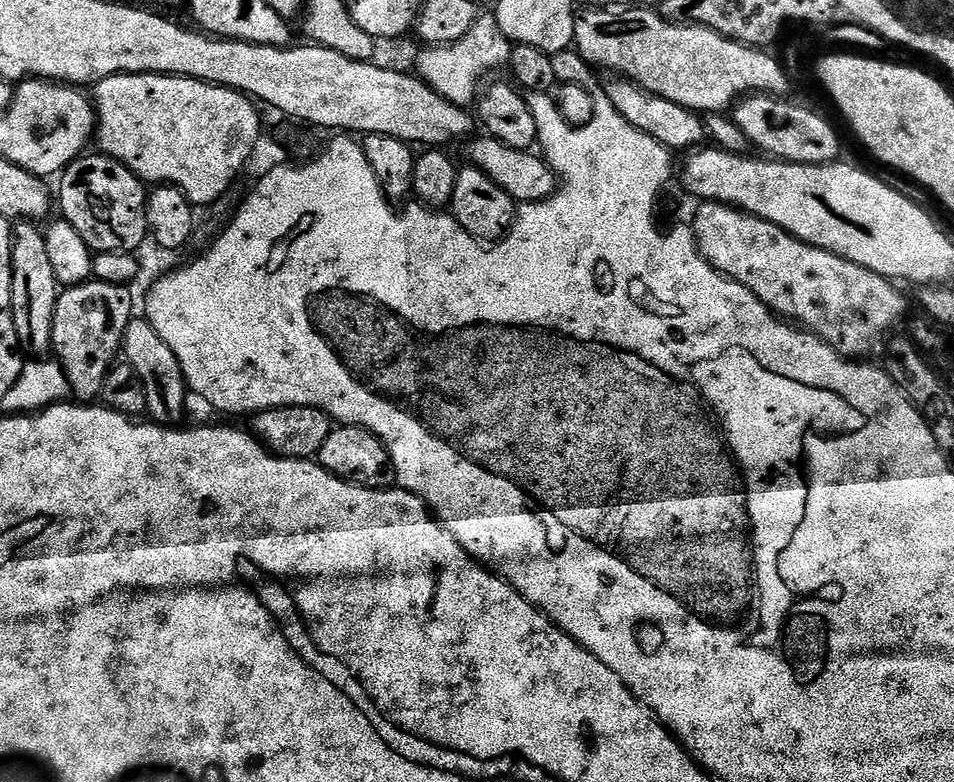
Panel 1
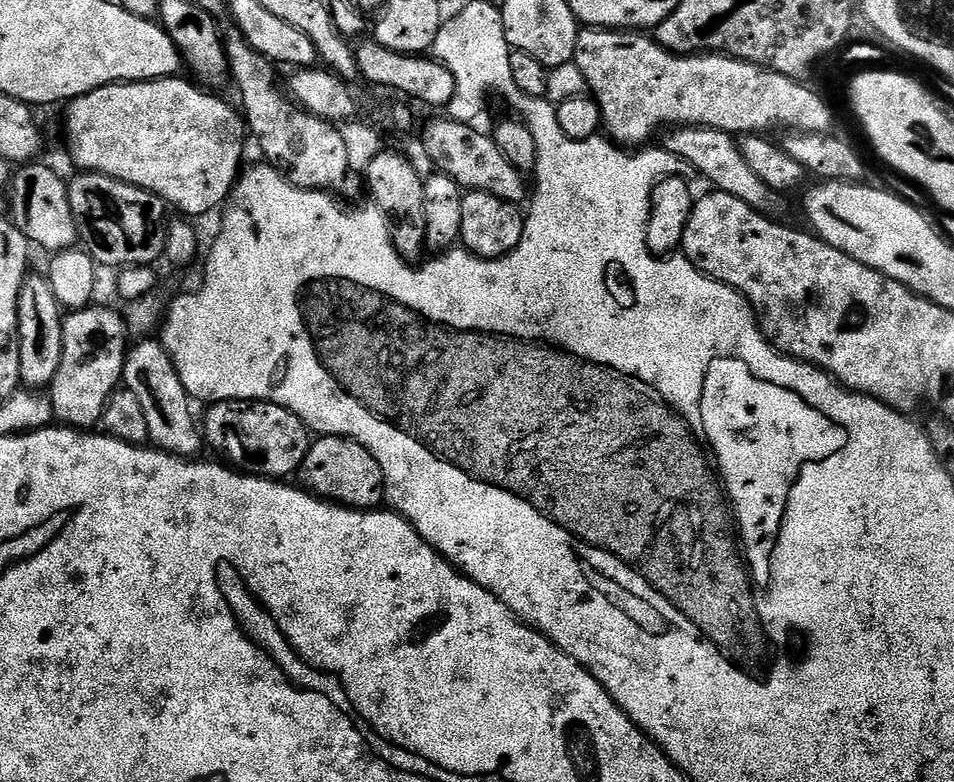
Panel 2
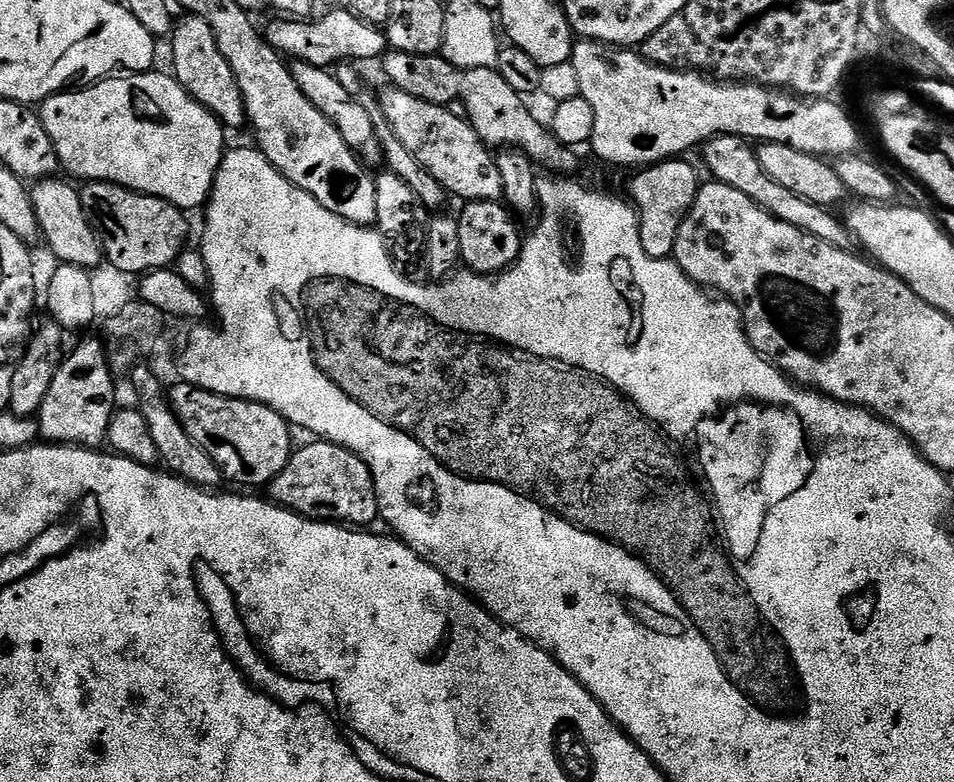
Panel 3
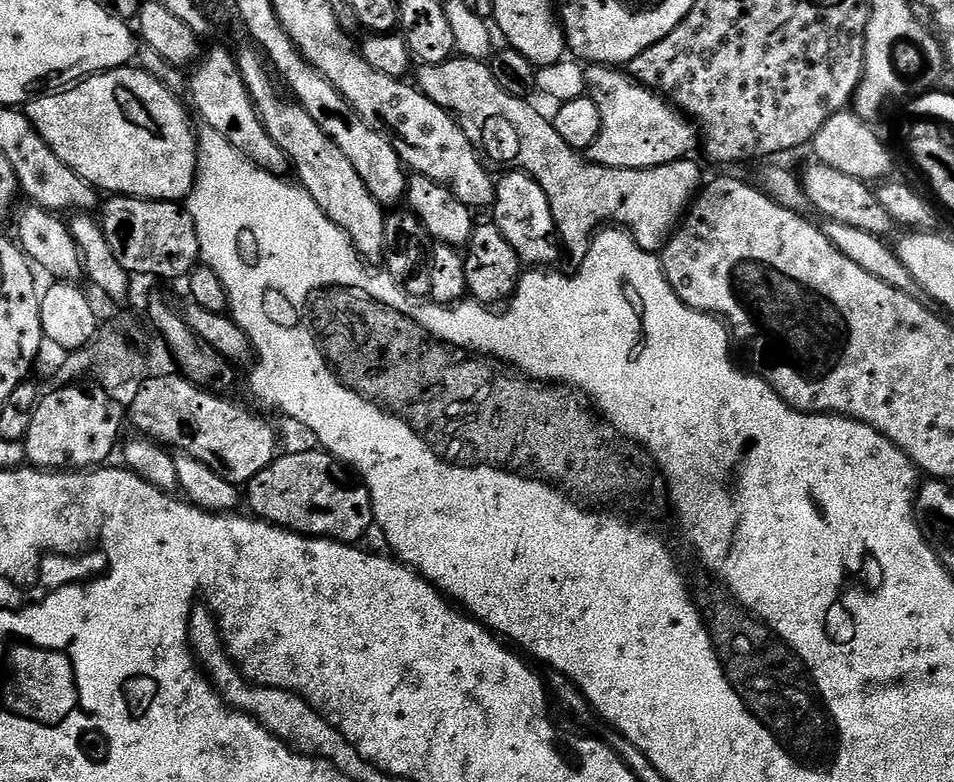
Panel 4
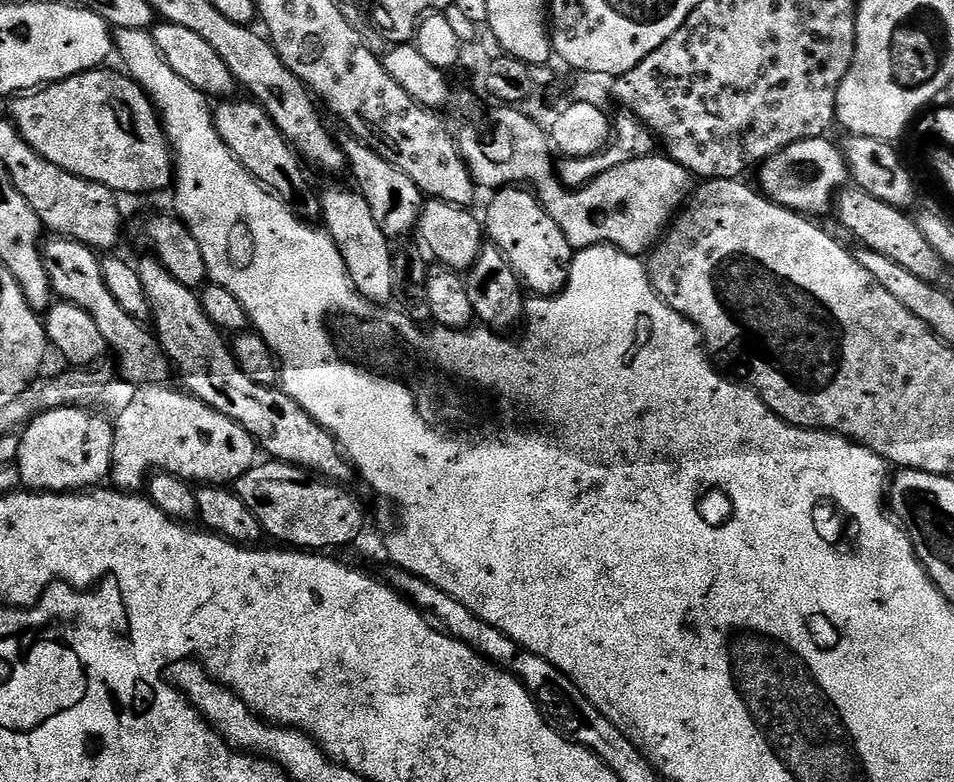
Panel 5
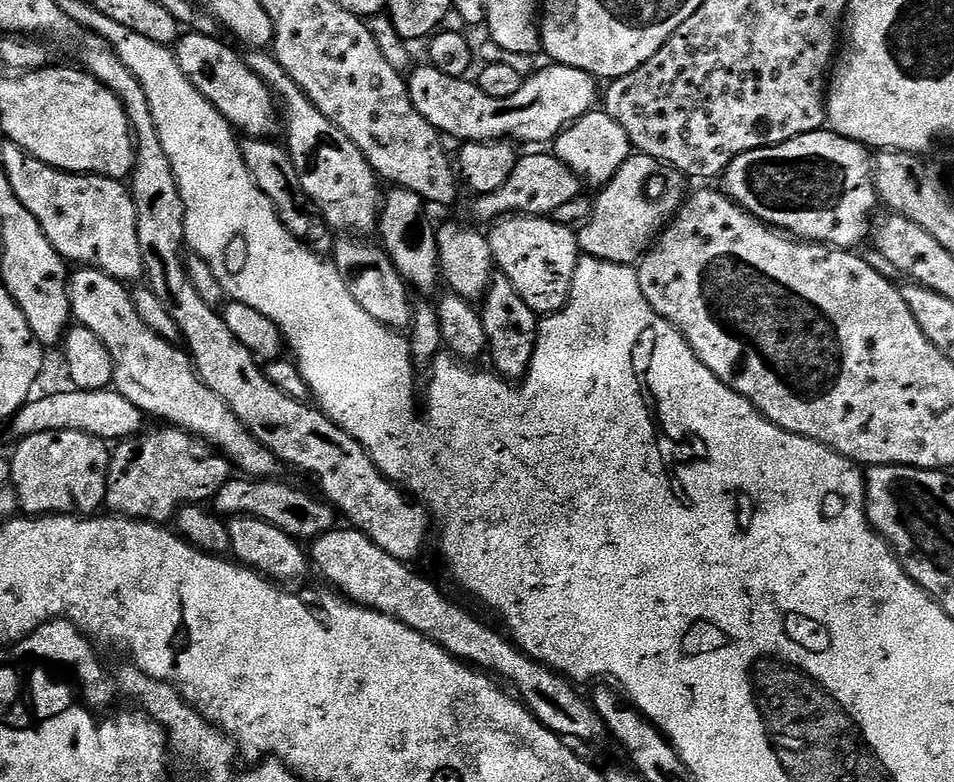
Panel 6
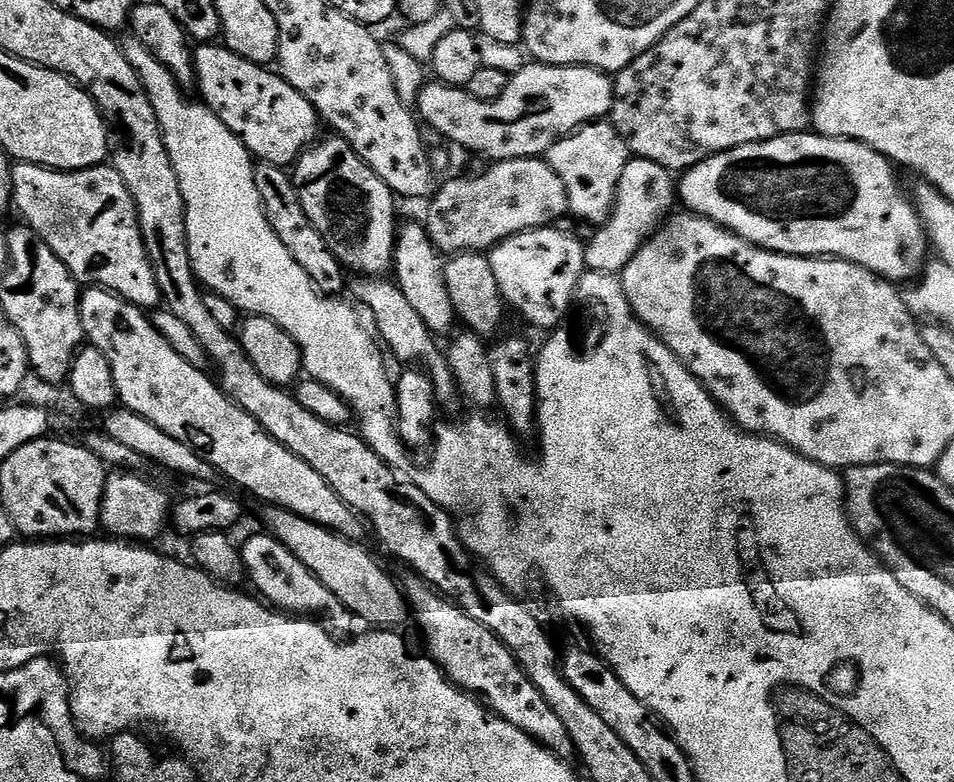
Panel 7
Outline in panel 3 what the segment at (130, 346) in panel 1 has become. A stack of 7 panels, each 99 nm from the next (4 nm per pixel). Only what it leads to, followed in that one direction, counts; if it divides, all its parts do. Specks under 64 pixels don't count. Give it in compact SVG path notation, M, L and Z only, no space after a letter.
M137 366L132 369L130 379L136 387L138 407L142 418L146 418L146 426L150 426L150 435L154 438L154 446L158 446L160 464L174 476L181 476L190 484L199 484L205 490L219 489L222 484L222 477L218 466L214 466L214 458L186 434L186 430L180 424L180 419L176 417L176 411L172 409L169 393L166 391L166 384L159 380L147 366Z

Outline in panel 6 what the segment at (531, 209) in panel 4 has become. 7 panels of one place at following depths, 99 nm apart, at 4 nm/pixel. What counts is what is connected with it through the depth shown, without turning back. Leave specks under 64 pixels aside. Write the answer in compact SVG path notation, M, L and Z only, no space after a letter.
M519 214L502 216L489 228L492 229L487 229L486 235L490 242L495 267L503 276L510 278L510 282L514 282L514 290L522 294L522 302L526 302L526 306L530 306L530 310L537 314L551 314L560 311L572 292L576 263L582 258L580 244L576 241L576 232L568 229L564 224L559 224L556 218Z

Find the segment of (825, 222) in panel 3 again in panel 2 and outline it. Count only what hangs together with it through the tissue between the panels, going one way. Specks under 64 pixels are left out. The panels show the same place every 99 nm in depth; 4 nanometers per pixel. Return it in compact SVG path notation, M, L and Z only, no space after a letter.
M672 126L663 133L662 147L670 154L678 154L686 162L690 162L692 172L701 172L712 183L711 187L718 192L725 192L750 206L756 212L776 214L780 208L781 197L754 174L754 170L742 158L739 139L731 132L723 132L717 128L701 128L699 126Z

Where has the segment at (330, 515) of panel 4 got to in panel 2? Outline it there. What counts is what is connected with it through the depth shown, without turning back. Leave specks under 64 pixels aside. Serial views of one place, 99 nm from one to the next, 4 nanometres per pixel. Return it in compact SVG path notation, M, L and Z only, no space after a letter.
M320 436L313 439L308 445L308 453L304 461L300 464L298 478L300 478L298 480L299 487L322 500L343 504L345 508L376 510L385 503L384 475L374 458L374 454L370 454L370 450L366 450L366 446L362 446L356 440L346 440L342 436Z

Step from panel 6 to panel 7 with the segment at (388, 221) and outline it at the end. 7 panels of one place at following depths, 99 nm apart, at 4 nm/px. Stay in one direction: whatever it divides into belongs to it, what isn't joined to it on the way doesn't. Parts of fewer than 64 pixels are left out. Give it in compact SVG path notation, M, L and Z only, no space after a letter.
M423 223L408 224L405 228L403 225L397 231L394 282L402 290L402 294L406 294L411 308L422 317L422 322L426 322L426 326L434 334L451 333L458 324L454 302L450 302L450 290L446 290L445 263L445 257L434 246L434 242L430 242L428 229Z

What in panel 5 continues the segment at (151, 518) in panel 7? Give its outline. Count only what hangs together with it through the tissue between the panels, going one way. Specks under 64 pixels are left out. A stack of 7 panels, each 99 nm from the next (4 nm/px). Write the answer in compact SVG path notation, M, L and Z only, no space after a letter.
M167 383L146 384L135 389L132 401L114 416L114 450L110 480L119 491L139 493L147 485L149 475L157 472L173 472L196 486L232 486L242 474L258 463L258 445L238 422L226 418L218 410L206 406L196 396L179 387L168 388Z

